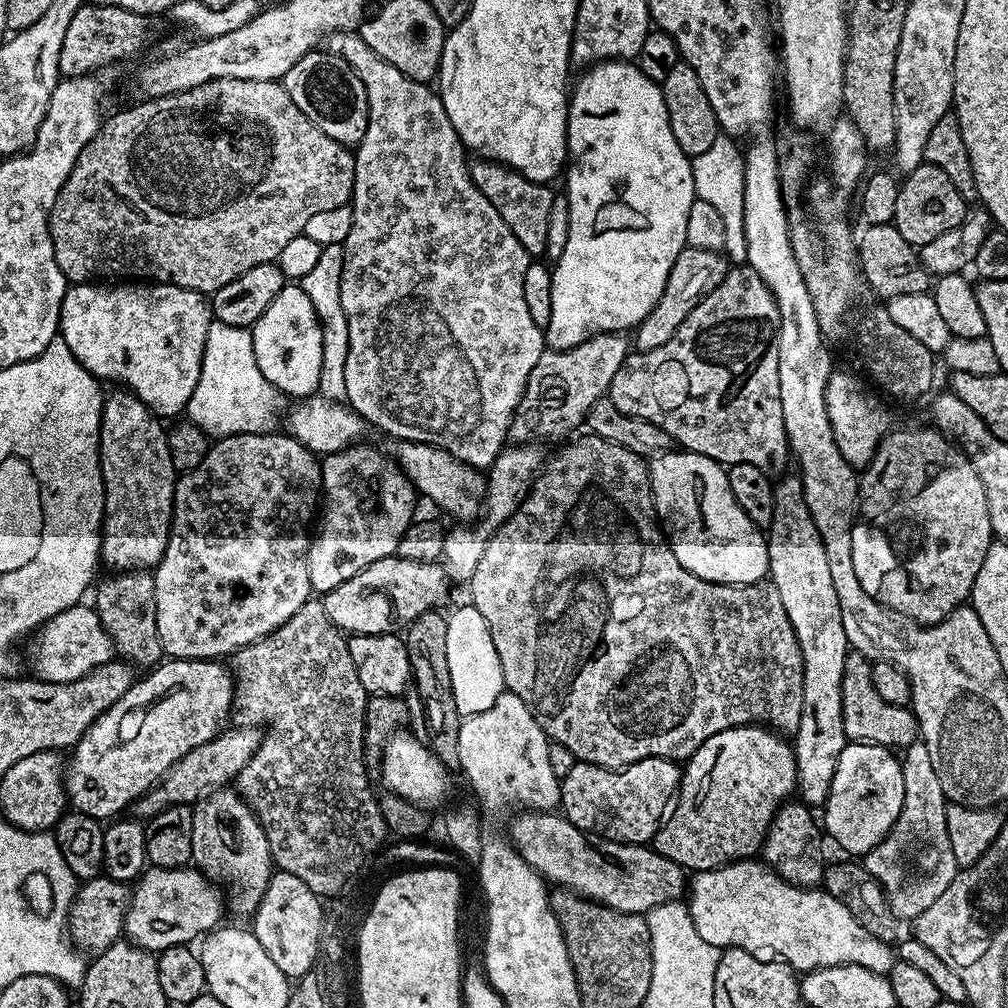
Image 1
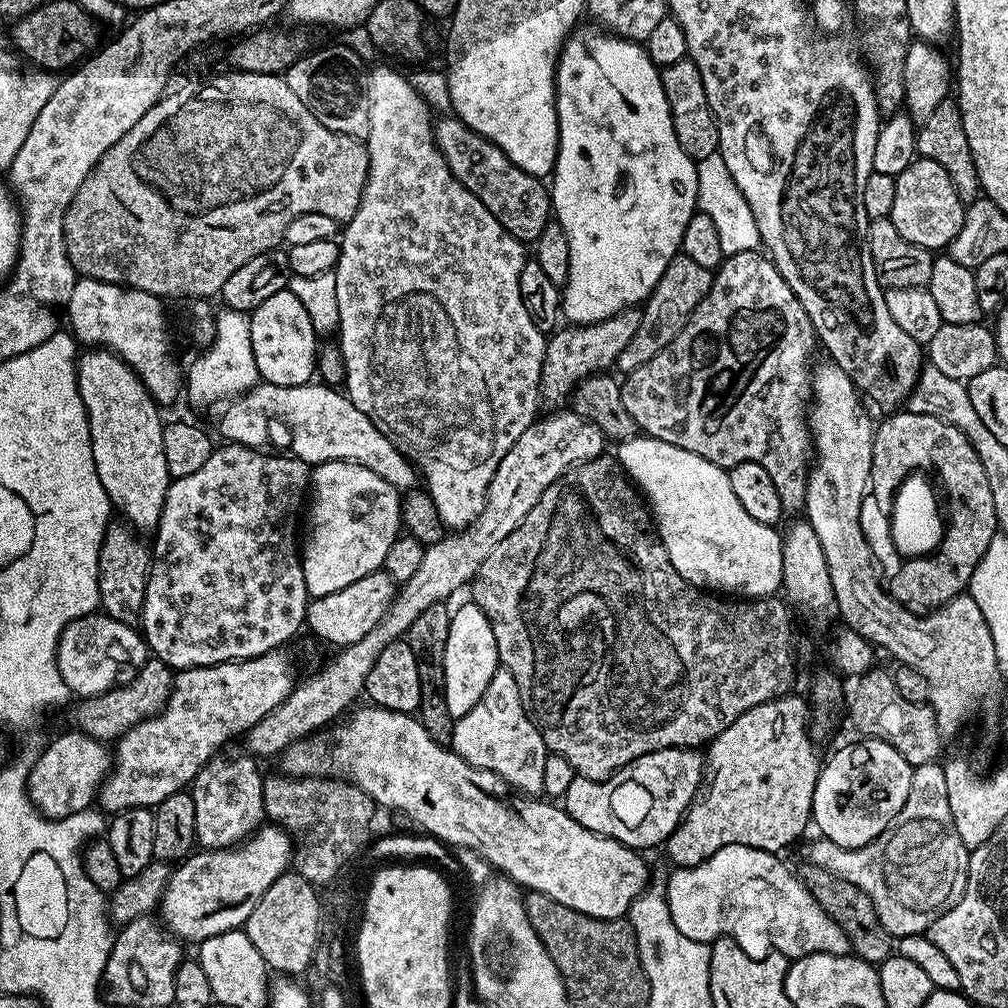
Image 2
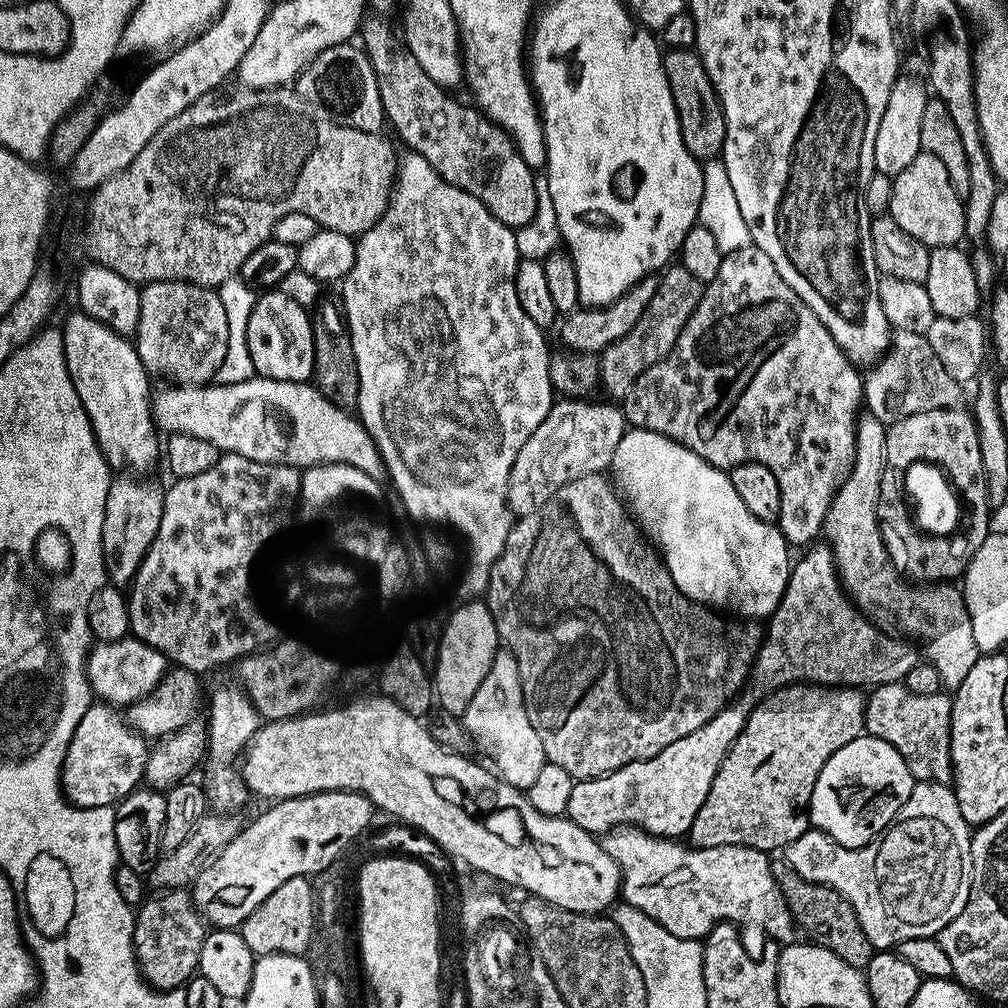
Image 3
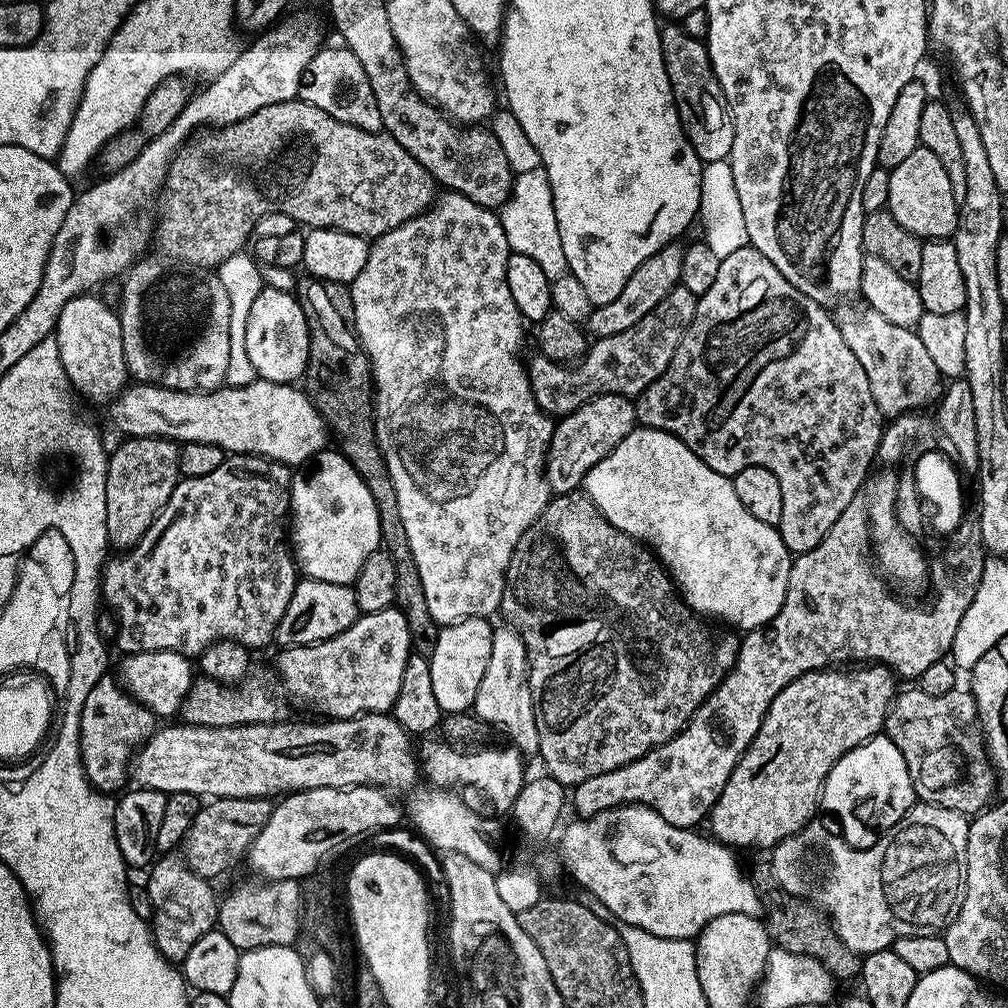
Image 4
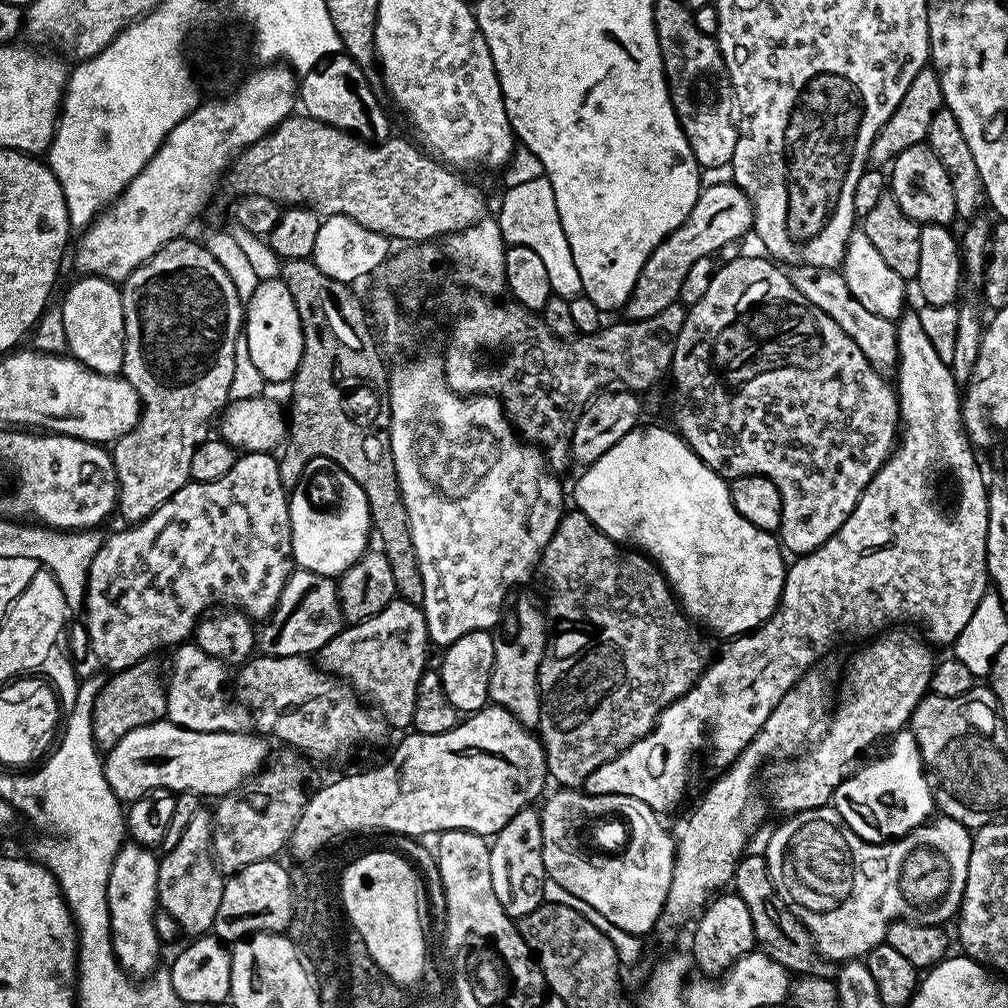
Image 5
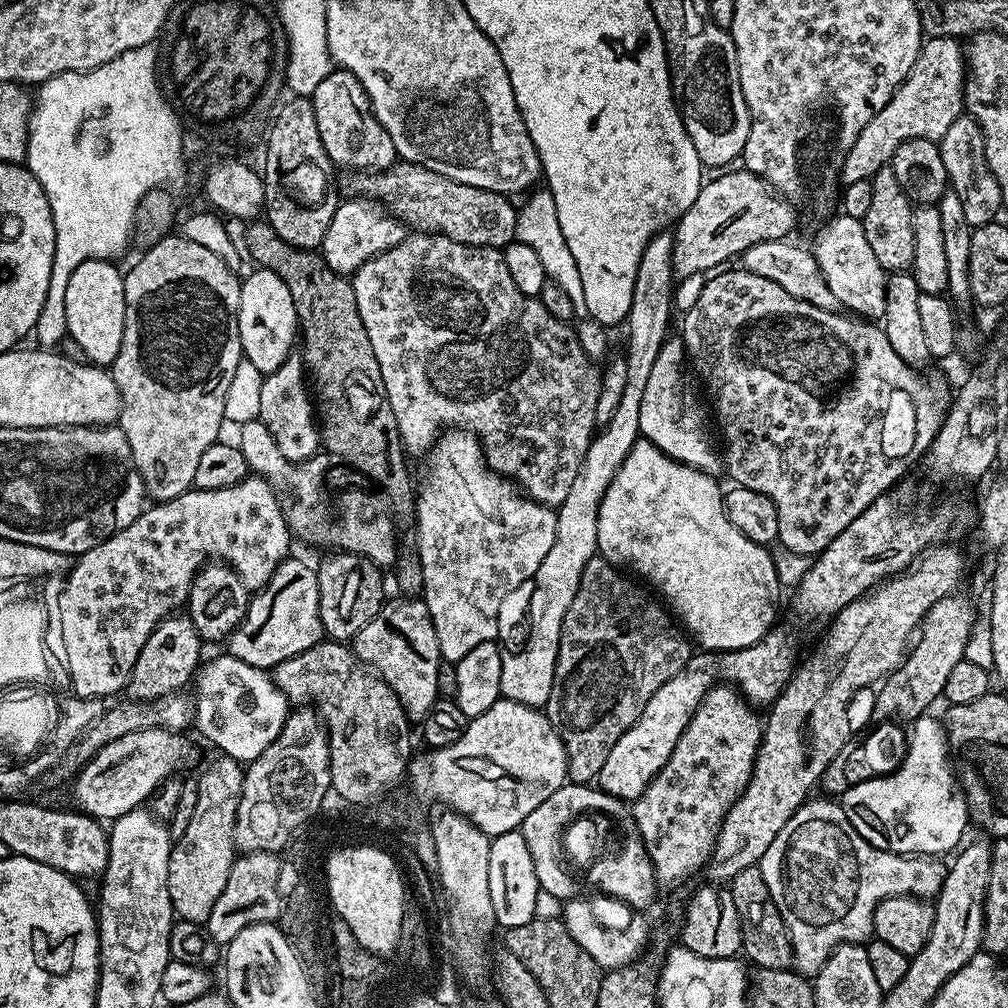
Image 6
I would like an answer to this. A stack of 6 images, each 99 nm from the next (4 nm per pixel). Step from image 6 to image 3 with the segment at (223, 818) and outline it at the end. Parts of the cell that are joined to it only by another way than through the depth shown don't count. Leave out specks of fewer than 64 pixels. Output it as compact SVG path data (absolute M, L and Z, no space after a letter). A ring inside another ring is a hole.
M169 888L149 895L136 912L132 939L141 976L159 992L183 988L197 975L205 935L206 921L185 889Z

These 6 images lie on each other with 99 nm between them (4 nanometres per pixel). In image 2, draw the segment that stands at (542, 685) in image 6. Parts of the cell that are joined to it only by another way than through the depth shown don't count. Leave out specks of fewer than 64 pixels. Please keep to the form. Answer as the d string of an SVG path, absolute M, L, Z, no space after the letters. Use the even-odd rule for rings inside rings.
M497 667L494 678L490 678L490 686L486 686L486 694L465 716L459 717L452 726L452 739L450 747L453 752L476 768L485 768L497 772L500 779L505 780L517 793L540 794L543 793L543 770L549 756L549 750L544 745L542 734L530 722L526 710L522 706L522 698L518 694L518 682L514 682L514 674L504 667Z

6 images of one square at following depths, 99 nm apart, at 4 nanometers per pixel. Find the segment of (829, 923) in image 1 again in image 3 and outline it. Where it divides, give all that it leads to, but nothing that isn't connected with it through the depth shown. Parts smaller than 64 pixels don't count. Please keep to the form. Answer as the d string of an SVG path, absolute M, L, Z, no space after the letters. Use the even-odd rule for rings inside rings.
M631 826L607 833L602 843L620 868L623 903L650 914L654 922L666 926L678 938L700 940L716 924L727 922L740 929L744 948L755 957L762 952L760 928L769 941L781 945L797 939L792 912L774 878L767 852L741 844L694 848Z

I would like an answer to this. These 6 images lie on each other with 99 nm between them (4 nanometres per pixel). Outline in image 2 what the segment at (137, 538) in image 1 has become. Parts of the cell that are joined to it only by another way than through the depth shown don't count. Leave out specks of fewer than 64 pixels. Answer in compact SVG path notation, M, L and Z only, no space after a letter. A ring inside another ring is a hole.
M96 346L79 353L76 377L90 426L94 466L113 509L137 530L155 529L166 502L170 477L162 450L165 421L140 376L125 360Z

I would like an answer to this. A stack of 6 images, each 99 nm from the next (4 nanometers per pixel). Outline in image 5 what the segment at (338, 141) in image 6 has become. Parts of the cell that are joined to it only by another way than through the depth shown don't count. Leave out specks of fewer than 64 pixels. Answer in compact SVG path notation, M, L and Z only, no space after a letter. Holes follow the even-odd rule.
M337 54L303 73L298 84L298 100L303 111L314 120L351 132L369 142L389 139L388 116L368 81L363 67L347 54Z

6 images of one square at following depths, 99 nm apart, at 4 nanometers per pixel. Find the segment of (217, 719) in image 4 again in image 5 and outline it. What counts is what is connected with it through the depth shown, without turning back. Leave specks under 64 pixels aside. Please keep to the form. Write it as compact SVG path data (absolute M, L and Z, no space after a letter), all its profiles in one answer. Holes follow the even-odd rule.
M256 654L245 664L239 665L238 672L240 677L236 680L235 699L248 709L256 732L273 732L284 743L281 745L291 746L305 753L310 752L314 756L322 756L326 760L334 760L338 756L348 755L359 744L368 744L371 740L378 739L386 732L385 721L353 689L339 676L325 672L309 657Z

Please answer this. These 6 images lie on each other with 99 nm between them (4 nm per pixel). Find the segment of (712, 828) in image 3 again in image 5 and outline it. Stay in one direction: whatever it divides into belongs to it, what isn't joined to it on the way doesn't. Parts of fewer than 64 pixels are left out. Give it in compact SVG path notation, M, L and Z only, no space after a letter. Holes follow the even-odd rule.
M900 632L897 636L887 636L873 639L871 641L873 644L869 648L864 648L861 652L856 653L849 662L848 673L844 676L844 685L841 688L839 685L838 688L838 703L831 713L832 721L829 722L824 737L817 742L816 748L809 747L807 751L795 757L791 762L777 767L780 769L769 778L768 796L778 811L784 812L783 814L795 814L811 808L823 808L831 805L832 796L849 771L848 763L863 748L870 747L875 740L880 740L883 736L891 737L901 731L911 721L920 699L929 695L932 686L932 671L936 669L937 661L937 657L932 656L931 650L933 651L933 649L923 639L920 641L918 637L911 636L908 632Z

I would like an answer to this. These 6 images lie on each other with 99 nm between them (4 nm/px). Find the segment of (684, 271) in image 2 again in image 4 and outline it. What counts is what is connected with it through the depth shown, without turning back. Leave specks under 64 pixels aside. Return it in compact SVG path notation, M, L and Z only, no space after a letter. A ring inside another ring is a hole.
M683 286L670 290L670 294L666 294L666 298L662 298L662 302L642 318L642 322L630 326L630 330L593 339L587 354L579 357L577 368L568 368L572 366L539 354L533 355L533 360L529 359L526 367L538 406L549 416L561 418L596 396L640 396L642 390L646 390L646 386L650 386L650 382L670 366L670 358L674 358L678 342L682 342L682 334L686 334L686 326L690 326L694 318L697 299Z

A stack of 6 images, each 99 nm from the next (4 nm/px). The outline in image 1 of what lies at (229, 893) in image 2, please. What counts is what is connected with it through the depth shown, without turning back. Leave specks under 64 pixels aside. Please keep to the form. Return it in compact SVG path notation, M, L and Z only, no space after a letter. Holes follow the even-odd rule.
M149 867L131 889L124 936L153 954L165 952L170 946L191 945L195 936L200 938L213 931L221 923L220 915L225 915L225 901L216 891L217 885L195 867Z

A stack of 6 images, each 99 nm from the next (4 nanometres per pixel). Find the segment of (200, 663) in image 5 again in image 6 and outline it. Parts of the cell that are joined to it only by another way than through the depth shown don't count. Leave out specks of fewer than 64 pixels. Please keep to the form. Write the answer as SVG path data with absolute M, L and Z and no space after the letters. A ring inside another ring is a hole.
M227 654L205 659L195 677L194 728L231 760L258 758L278 738L290 711L290 701L263 668L255 668Z

